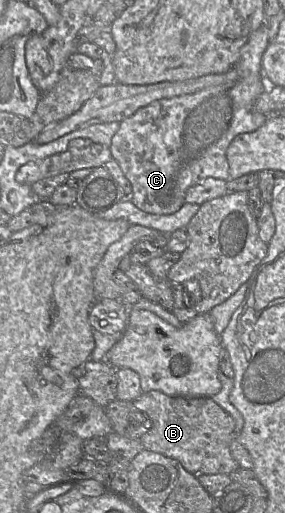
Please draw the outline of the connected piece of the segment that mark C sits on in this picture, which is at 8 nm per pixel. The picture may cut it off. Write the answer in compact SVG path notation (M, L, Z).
M264 23L251 33L240 49L240 57L233 67L239 74L235 83L211 86L193 94L154 101L120 122L119 129L112 138L110 151L132 186L130 199L136 207L151 214L173 214L185 204L185 195L191 186L208 177L225 181L230 179L226 157L230 143L239 134L257 130L268 119L267 115L254 109L256 99L269 84L261 68L262 56L268 45L269 37Z

